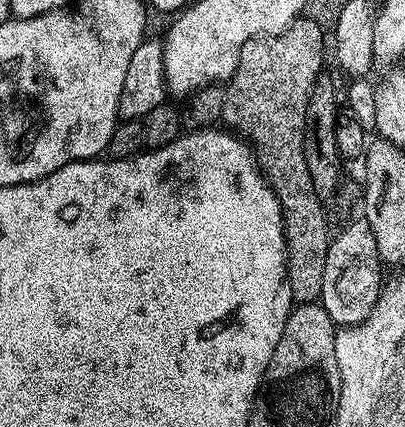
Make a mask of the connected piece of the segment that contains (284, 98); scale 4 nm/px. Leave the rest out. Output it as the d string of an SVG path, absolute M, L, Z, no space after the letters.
M299 17L288 29L279 35L263 34L255 37L240 49L238 64L234 75L225 84L226 100L222 123L231 132L237 133L252 148L256 166L262 172L278 204L282 206L282 218L286 224L286 276L290 282L290 292L295 304L317 303L322 298L324 285L324 265L332 238L330 223L326 220L324 200L316 193L312 185L312 176L308 173L308 161L304 161L304 117L308 109L308 97L312 85L323 74L322 67L322 23Z

